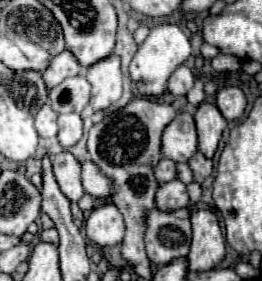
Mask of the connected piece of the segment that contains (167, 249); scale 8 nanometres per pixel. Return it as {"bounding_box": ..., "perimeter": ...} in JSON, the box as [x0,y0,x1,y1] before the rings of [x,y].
{"bounding_box":[144,209,192,265],"perimeter":[[[158,209],[148,215],[148,229],[144,235],[146,255],[154,265],[168,265],[174,259],[188,257],[192,227],[190,219],[178,219]]]}

